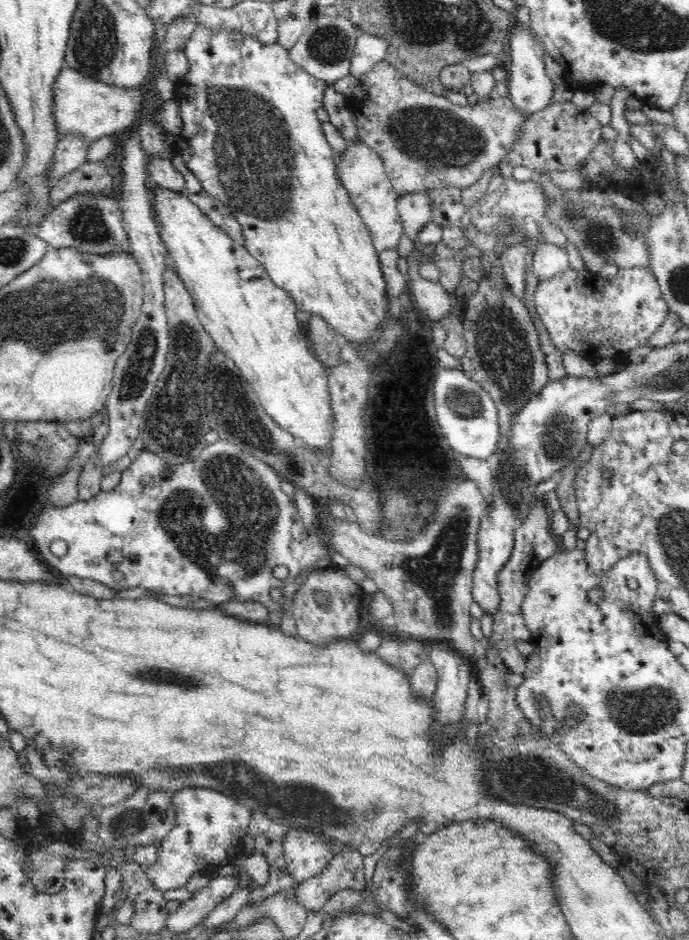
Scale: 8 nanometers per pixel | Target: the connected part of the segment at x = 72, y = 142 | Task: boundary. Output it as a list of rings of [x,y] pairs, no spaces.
[[[66,134],[57,145],[54,152],[54,165],[49,169],[50,185],[54,186],[66,173],[80,169],[84,164],[89,163],[88,152],[92,142],[76,134]]]

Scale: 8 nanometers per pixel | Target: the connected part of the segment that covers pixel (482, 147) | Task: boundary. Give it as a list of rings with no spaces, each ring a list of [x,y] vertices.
[[[385,59],[377,62],[366,73],[364,86],[367,88],[368,98],[362,102],[349,100],[348,107],[356,119],[354,122],[360,141],[382,157],[386,175],[397,194],[424,193],[434,188],[441,189],[442,186],[457,186],[460,189],[472,186],[512,153],[514,144],[521,136],[519,129],[525,124],[526,116],[509,97],[457,106],[445,94],[437,95],[422,89]]]

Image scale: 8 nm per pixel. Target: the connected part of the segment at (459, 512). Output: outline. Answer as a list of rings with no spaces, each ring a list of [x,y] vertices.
[[[460,476],[458,484],[438,500],[436,507],[435,516],[431,517],[418,534],[402,540],[388,540],[382,536],[369,535],[362,530],[358,522],[340,520],[332,516],[327,503],[321,501],[317,502],[317,528],[332,549],[347,558],[352,565],[362,568],[368,580],[376,583],[379,592],[386,595],[394,609],[393,618],[396,624],[393,632],[424,644],[444,643],[450,649],[458,651],[472,665],[477,662],[474,651],[477,640],[470,631],[470,610],[474,602],[473,572],[479,559],[477,534],[485,511],[485,502],[478,485],[469,477]]]

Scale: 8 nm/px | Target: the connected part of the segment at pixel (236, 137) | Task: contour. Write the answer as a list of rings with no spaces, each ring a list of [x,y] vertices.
[[[197,22],[196,28],[183,50],[188,57],[188,63],[190,63],[188,74],[183,76],[184,84],[190,88],[182,88],[180,90],[182,98],[176,98],[184,128],[179,137],[179,143],[174,146],[175,152],[179,153],[186,163],[188,171],[199,181],[199,189],[203,189],[210,193],[210,196],[217,198],[236,217],[246,238],[245,248],[266,267],[268,276],[274,281],[274,284],[278,288],[286,289],[290,297],[296,301],[298,310],[321,316],[336,334],[340,334],[343,341],[352,342],[352,344],[367,344],[370,349],[369,362],[371,362],[373,369],[374,365],[380,364],[384,360],[384,356],[392,354],[394,346],[398,346],[398,342],[406,336],[406,329],[402,323],[396,323],[394,316],[390,314],[388,297],[386,297],[386,279],[384,279],[384,273],[382,273],[380,266],[380,252],[376,251],[367,226],[354,208],[346,188],[340,181],[336,158],[322,131],[322,122],[316,114],[316,110],[323,107],[326,86],[332,84],[317,79],[294,64],[288,56],[288,49],[278,42],[269,45],[262,44],[242,32],[227,32],[222,28],[210,30],[199,22]]]

